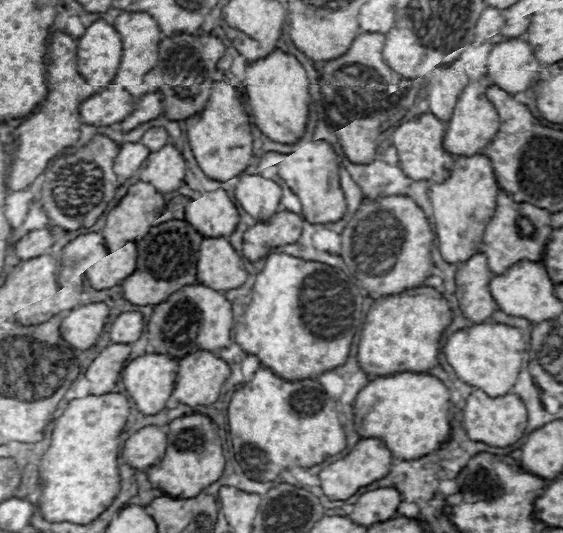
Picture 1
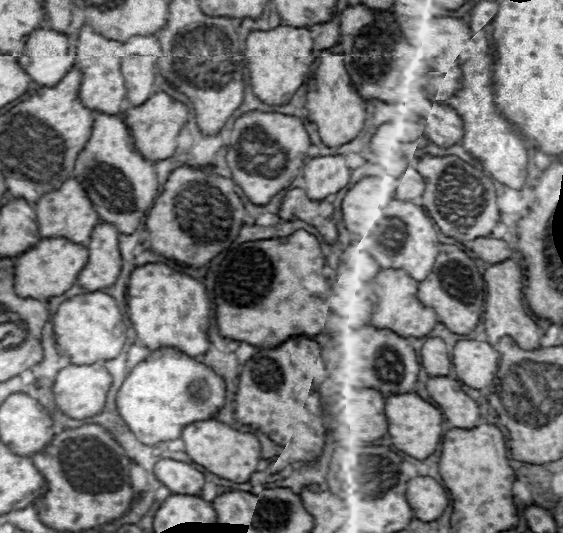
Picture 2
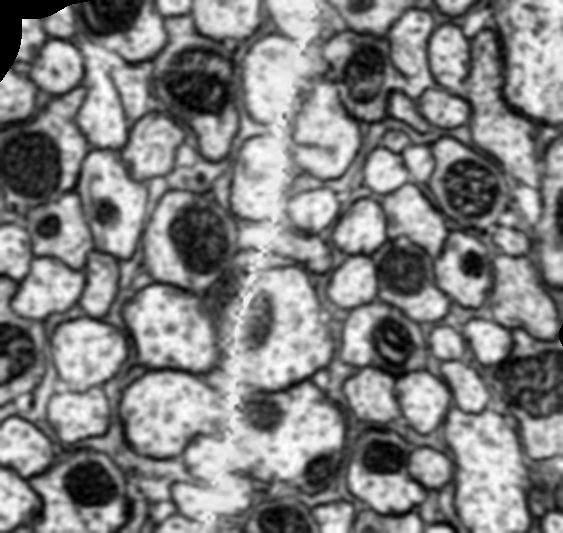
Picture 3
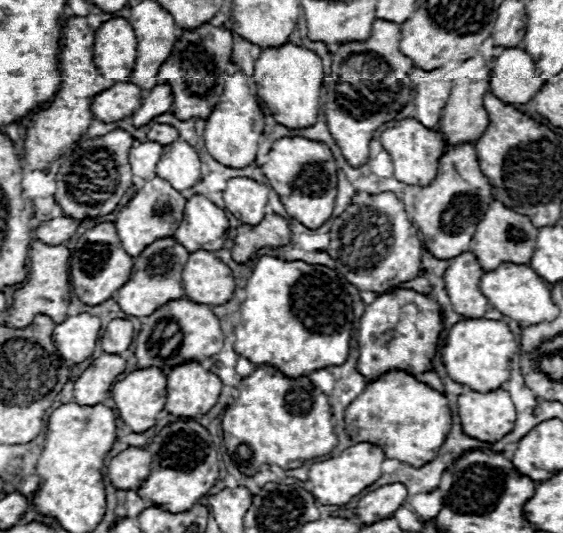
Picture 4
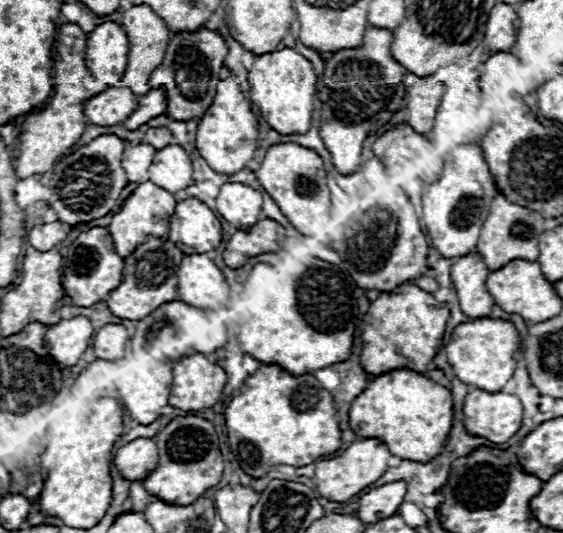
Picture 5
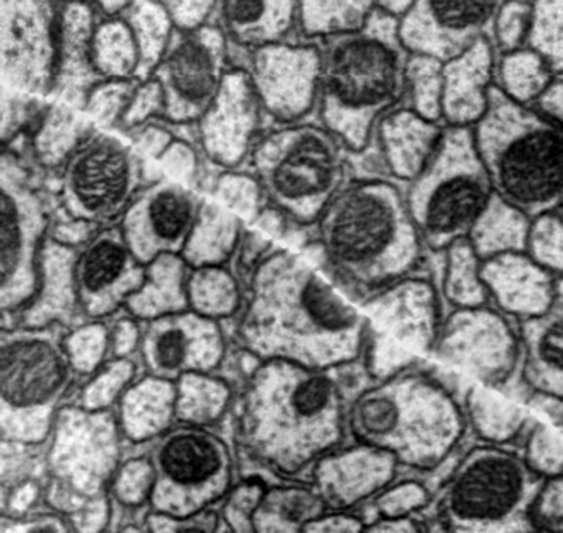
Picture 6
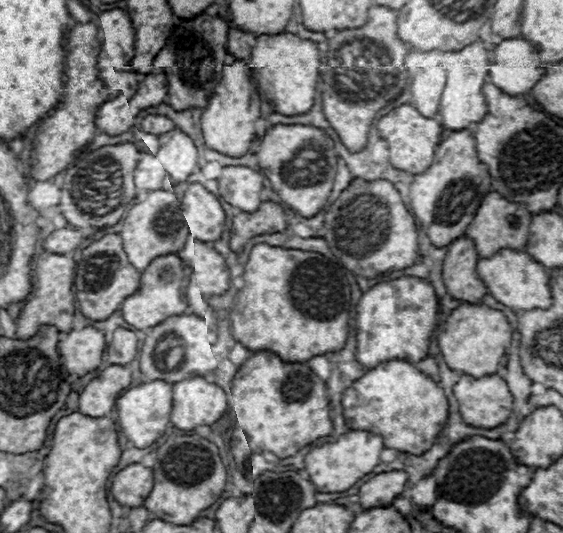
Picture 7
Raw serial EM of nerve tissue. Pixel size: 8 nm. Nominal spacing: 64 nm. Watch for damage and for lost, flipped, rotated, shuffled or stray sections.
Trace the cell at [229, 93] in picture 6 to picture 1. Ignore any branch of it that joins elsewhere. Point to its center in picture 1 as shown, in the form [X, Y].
[222, 139]

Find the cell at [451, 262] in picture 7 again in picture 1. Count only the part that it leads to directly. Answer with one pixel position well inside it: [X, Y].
[473, 276]

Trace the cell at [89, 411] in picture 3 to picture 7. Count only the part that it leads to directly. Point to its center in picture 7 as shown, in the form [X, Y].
[485, 403]

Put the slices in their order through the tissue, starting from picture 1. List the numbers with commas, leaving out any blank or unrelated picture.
1, 3, 5, 4, 7, 2, 6

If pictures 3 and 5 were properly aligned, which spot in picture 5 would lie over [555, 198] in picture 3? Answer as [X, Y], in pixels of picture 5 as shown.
[0, 195]

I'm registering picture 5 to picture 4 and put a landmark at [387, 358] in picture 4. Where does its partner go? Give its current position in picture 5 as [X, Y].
[394, 353]

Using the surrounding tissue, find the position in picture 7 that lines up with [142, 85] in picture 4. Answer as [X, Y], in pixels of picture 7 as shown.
[138, 74]

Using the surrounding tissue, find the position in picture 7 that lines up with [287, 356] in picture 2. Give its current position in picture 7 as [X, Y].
[279, 367]

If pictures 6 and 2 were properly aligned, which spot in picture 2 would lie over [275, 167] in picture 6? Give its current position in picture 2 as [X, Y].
[289, 148]

